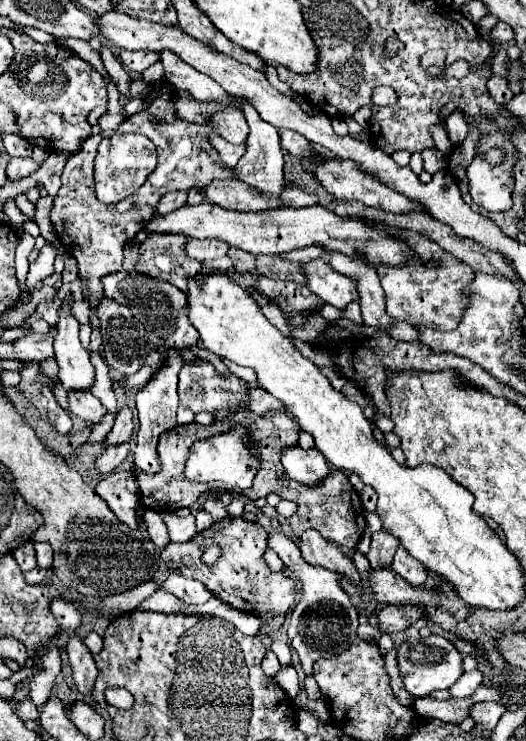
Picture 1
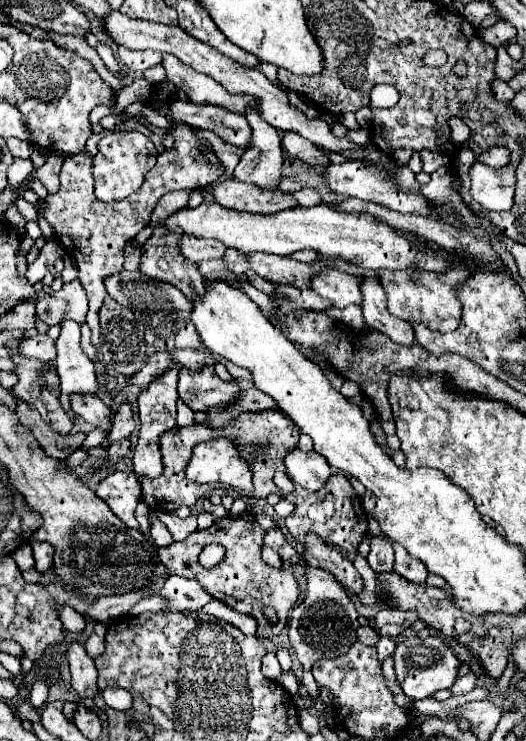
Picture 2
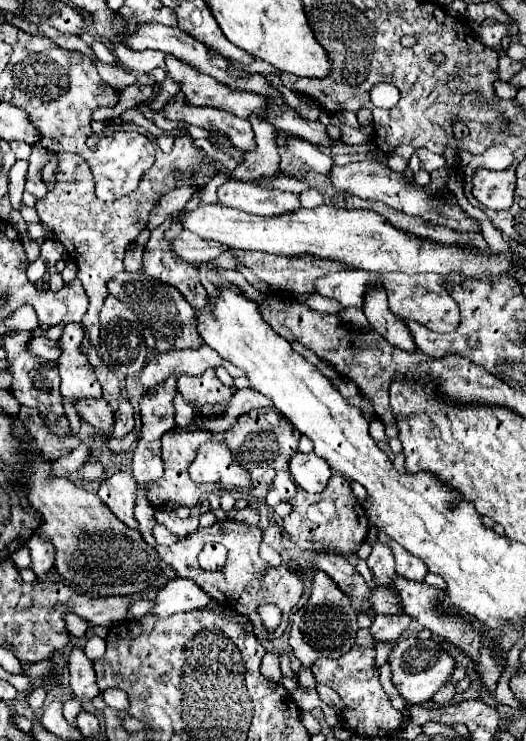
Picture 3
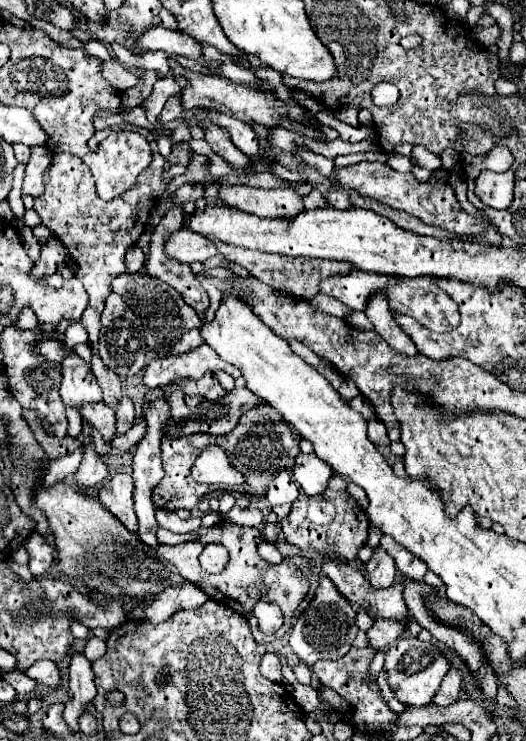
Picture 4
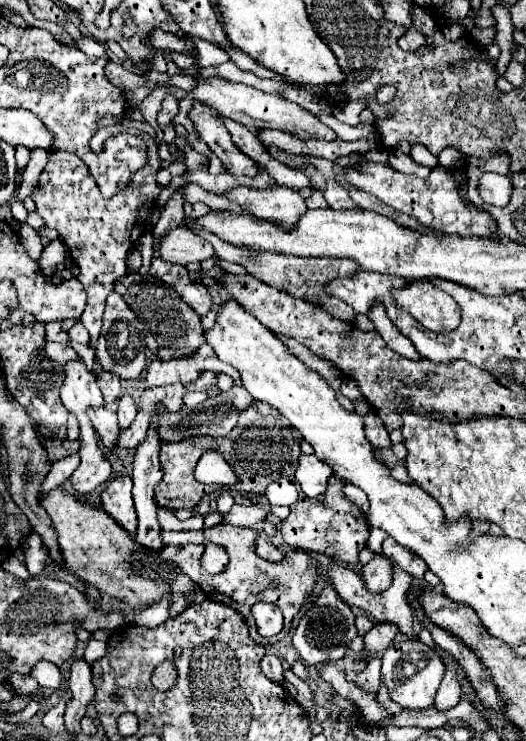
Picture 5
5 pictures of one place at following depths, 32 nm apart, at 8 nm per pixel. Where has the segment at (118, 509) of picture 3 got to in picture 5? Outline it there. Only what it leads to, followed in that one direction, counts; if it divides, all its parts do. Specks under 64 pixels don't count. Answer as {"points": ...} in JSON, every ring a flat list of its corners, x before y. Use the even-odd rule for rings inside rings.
{"points":[[116,476,106,482,106,488,100,494,102,508,112,514,112,518,126,528,132,536,136,532,136,512,132,502,132,478,130,476]]}

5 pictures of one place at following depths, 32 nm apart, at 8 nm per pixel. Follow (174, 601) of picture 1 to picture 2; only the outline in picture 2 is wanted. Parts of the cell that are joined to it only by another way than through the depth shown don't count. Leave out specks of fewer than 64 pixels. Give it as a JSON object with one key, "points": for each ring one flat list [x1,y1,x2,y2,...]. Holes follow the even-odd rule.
{"points":[[154,594,150,596,148,600,140,600,136,606,134,606,134,614,140,614,140,612,162,612,164,608,168,606,168,600,162,596,162,594]]}

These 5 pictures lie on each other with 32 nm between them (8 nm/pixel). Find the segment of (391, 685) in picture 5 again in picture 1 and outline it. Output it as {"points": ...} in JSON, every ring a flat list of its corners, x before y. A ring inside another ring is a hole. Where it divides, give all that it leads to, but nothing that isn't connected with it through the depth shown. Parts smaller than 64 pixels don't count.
{"points":[[428,636,428,638,410,638,398,648,398,668,404,676,404,686,414,696,428,696,434,690,450,688,462,674,462,654,456,650,452,642,442,636]]}

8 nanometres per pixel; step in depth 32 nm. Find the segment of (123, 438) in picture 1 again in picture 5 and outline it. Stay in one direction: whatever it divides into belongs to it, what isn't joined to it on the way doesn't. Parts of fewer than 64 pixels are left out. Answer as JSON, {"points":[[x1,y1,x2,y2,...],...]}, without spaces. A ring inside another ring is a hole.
{"points":[[124,394,120,400,118,400,118,424,120,424,120,430,126,430,126,428,130,428,130,424,132,424,132,420,134,420,134,416,136,416,136,404,134,404,134,400,128,396,128,394]]}

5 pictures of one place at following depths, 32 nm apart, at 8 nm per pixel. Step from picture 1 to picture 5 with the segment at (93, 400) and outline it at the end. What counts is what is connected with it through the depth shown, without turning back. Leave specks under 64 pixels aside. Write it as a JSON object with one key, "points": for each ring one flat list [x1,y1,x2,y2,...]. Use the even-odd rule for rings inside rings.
{"points":[[100,406,100,408,88,408,86,414,92,420,92,426,96,428,96,432,100,434,104,446,114,448,116,446,114,442,116,442,116,438,120,434,118,420,116,420,116,412,108,410,106,406]]}

